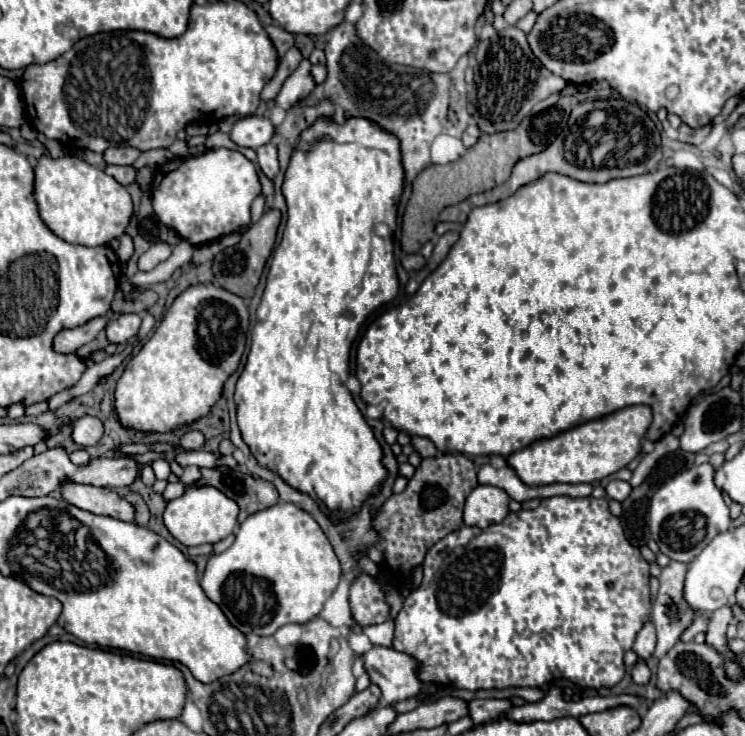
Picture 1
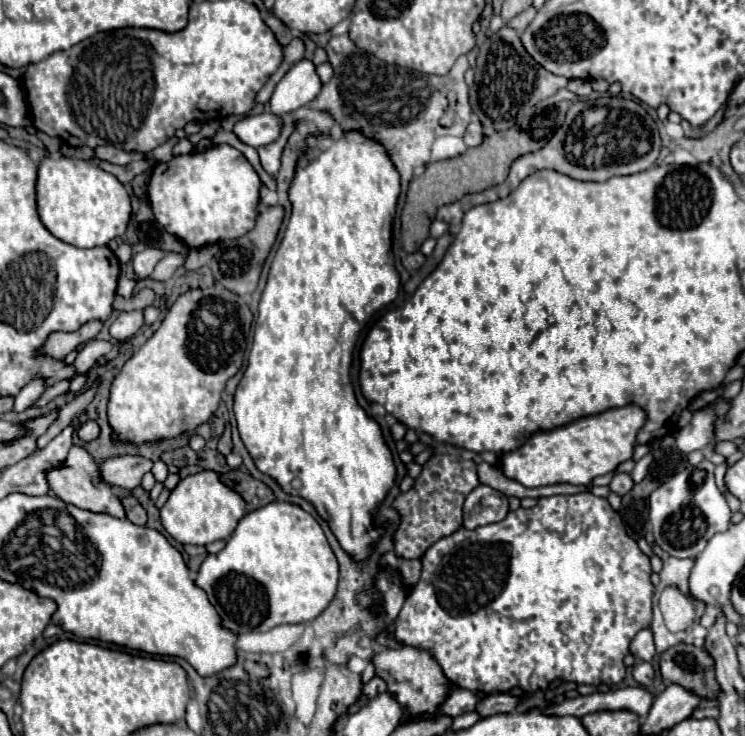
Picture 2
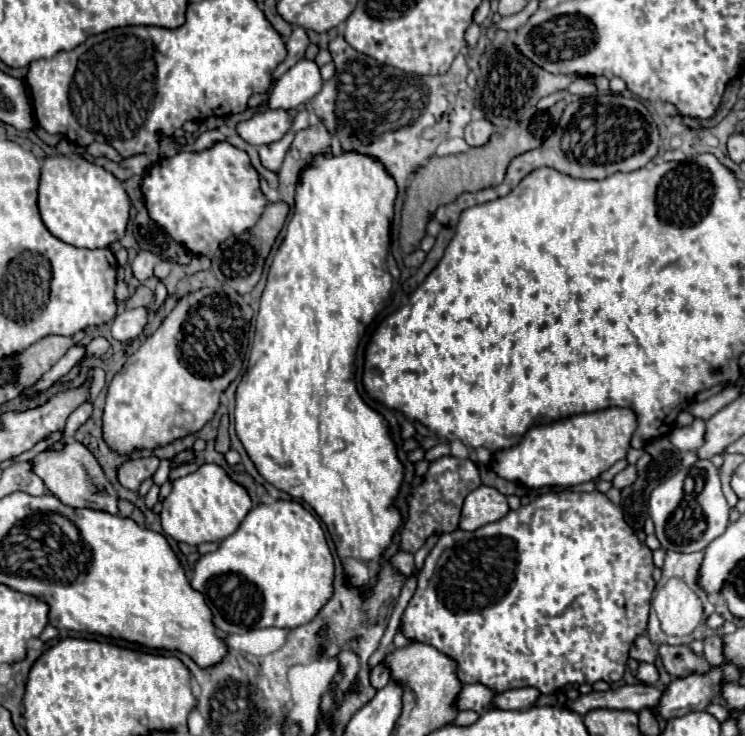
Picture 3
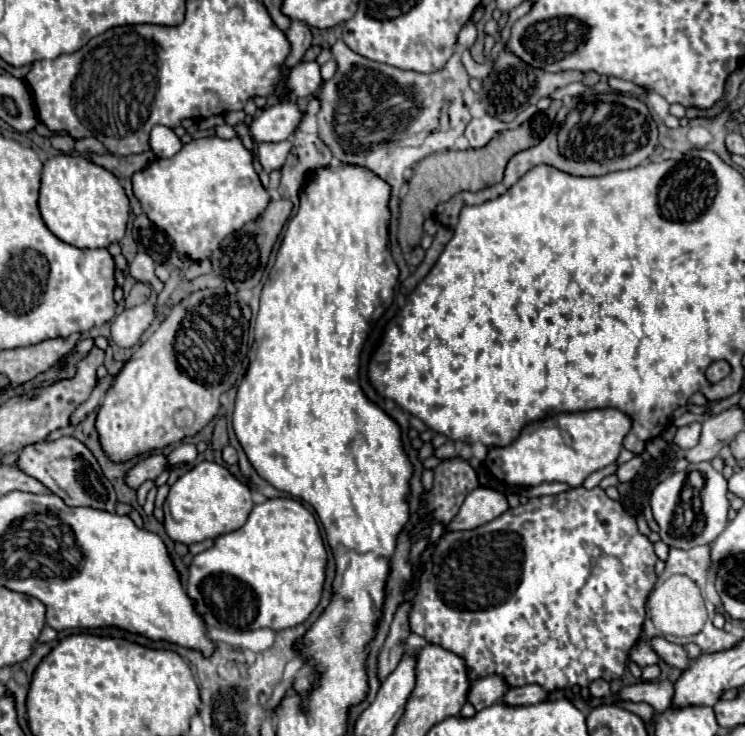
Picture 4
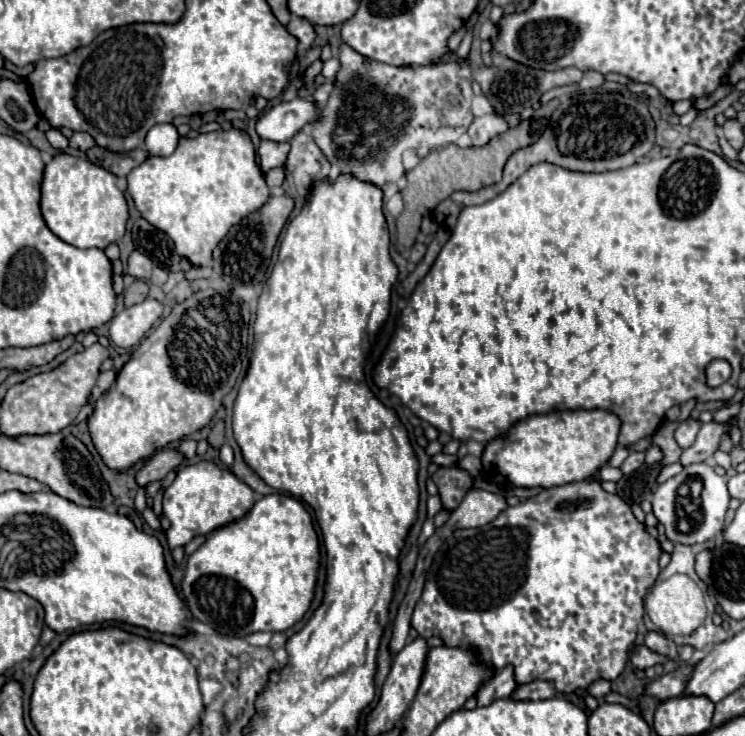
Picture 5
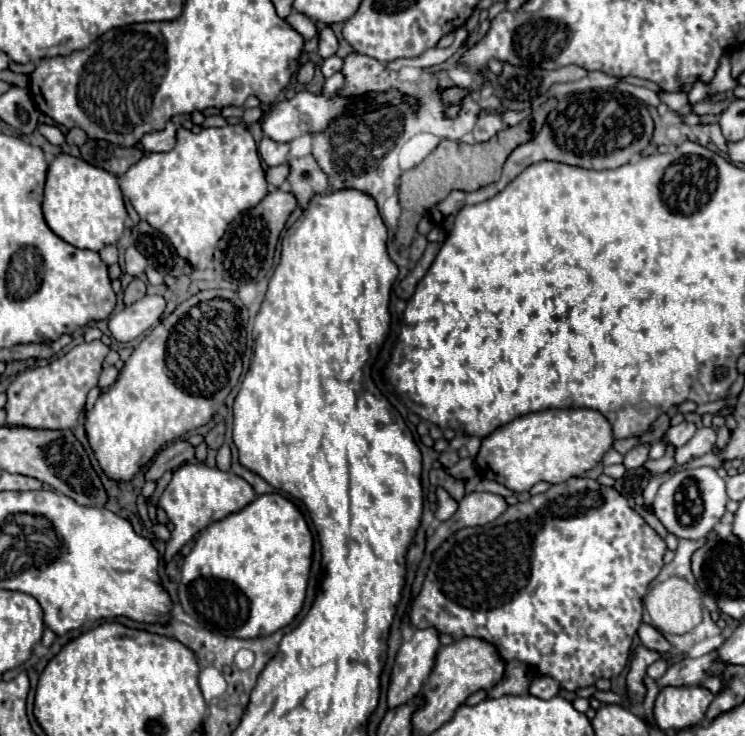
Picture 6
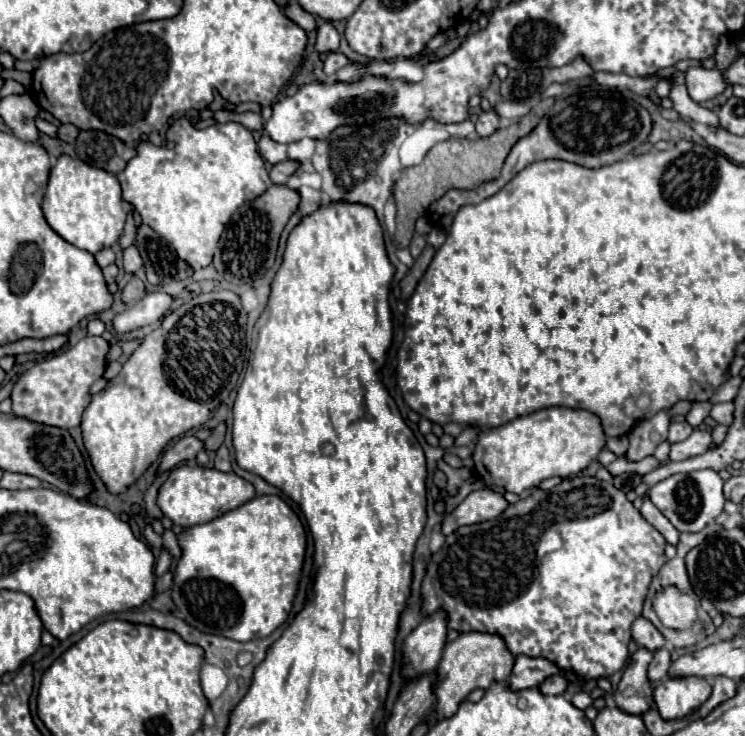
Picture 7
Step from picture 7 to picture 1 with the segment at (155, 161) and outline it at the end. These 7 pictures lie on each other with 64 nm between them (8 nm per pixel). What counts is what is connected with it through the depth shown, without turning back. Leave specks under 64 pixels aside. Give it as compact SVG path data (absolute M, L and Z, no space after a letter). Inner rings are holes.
M228 148L206 150L200 156L176 158L166 170L154 174L152 202L158 220L192 246L222 236L242 234L250 228L250 206L260 194L256 166L240 152Z

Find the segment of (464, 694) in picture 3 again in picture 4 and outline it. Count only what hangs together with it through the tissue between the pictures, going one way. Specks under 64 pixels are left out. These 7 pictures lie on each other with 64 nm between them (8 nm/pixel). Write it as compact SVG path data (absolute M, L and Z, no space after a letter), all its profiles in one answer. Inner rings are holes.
M486 676L486 678L472 682L468 702L472 702L472 706L476 710L484 710L484 708L500 702L504 692L508 692L508 684L504 684L504 680L500 680L500 676Z

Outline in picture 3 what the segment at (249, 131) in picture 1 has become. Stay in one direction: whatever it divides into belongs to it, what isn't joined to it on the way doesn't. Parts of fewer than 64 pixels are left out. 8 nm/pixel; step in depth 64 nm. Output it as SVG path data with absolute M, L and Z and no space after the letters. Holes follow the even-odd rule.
M262 110L258 114L254 114L250 120L244 120L238 124L238 134L254 144L254 146L262 146L262 144L270 144L280 140L288 130L290 130L290 110Z

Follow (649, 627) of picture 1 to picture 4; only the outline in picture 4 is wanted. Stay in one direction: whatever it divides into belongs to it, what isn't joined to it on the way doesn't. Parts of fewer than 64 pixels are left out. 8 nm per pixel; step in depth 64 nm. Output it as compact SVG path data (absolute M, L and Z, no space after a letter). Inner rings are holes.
M638 642L638 644L630 650L630 660L636 662L640 668L650 666L650 664L658 664L658 662L660 662L658 654L650 648L648 642Z

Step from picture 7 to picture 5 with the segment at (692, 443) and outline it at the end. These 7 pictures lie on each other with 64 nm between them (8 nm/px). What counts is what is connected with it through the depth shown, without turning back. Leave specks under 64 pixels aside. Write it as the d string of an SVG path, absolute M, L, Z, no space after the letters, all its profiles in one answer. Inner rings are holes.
M714 420L708 424L702 424L694 444L682 450L680 464L688 466L694 462L708 462L712 458L712 454L718 450L722 432L728 432L728 424L716 424Z

